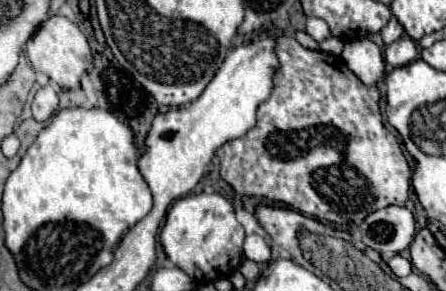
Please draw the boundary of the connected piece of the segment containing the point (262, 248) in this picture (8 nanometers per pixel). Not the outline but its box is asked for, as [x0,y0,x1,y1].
[242,234,270,264]

